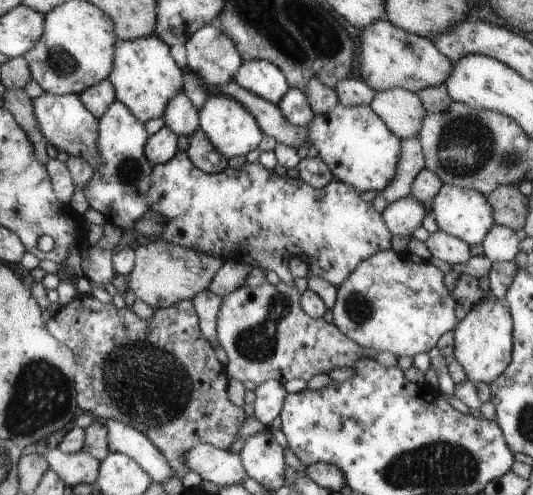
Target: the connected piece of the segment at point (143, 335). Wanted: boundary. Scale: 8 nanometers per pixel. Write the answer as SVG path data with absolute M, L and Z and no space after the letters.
M78 294L68 304L61 305L60 308L49 318L48 326L57 339L66 347L70 347L75 357L77 365L75 376L75 387L77 390L77 398L79 405L84 409L85 413L89 413L99 420L116 419L125 422L127 425L133 426L142 434L145 434L152 444L161 450L165 461L174 472L174 476L182 478L180 472L185 468L185 454L197 444L204 443L215 446L219 449L228 450L230 445L237 440L238 432L246 420L246 414L242 407L237 406L228 399L228 381L229 376L225 371L225 366L216 359L215 348L203 337L198 326L199 320L192 301L182 301L173 304L165 309L155 309L155 313L149 319L140 319L133 310L127 307L118 309L113 302L102 303L96 299L94 295Z

